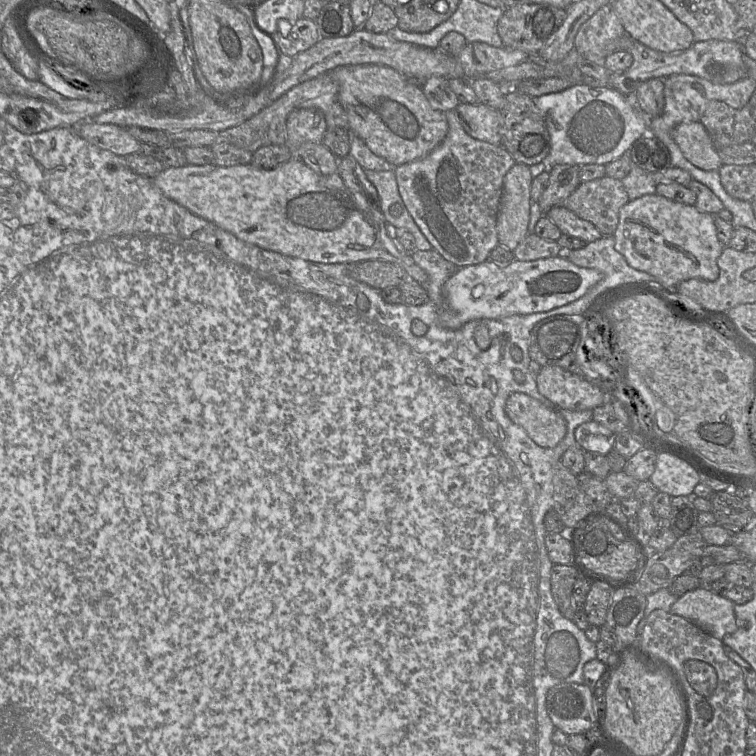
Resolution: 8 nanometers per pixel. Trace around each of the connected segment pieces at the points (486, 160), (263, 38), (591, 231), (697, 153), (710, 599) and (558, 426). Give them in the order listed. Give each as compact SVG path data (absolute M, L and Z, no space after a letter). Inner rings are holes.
M455 109L445 112L448 123L448 131L442 142L434 148L427 156L412 162L408 162L394 168L394 174L398 186L399 194L416 225L419 227L422 234L426 237L432 246L432 249L437 251L444 259L456 265L457 268L474 265L489 259L490 252L499 245L496 223L497 215L500 206L500 199L503 189L503 181L506 173L516 163L513 157L506 151L505 148L498 145L493 145L488 142L480 141L469 136L459 122Z
M231 3L234 5L242 14L245 15L251 32L259 44L263 56L263 69L261 74L260 83L262 86L269 83L275 75L278 52L275 47L274 41L270 35L262 31L255 23L254 14L252 13L249 6L240 3Z
M563 205L551 208L544 215L560 229L562 234L578 238L586 244L603 236L591 222L579 218Z
M700 121L677 125L672 131L672 137L684 157L697 168L712 171L724 165L709 133Z
M703 587L678 597L670 612L693 622L720 640L737 630L734 603Z
M525 393L510 394L505 412L540 447L556 447L567 433L566 421L557 408L549 408Z

